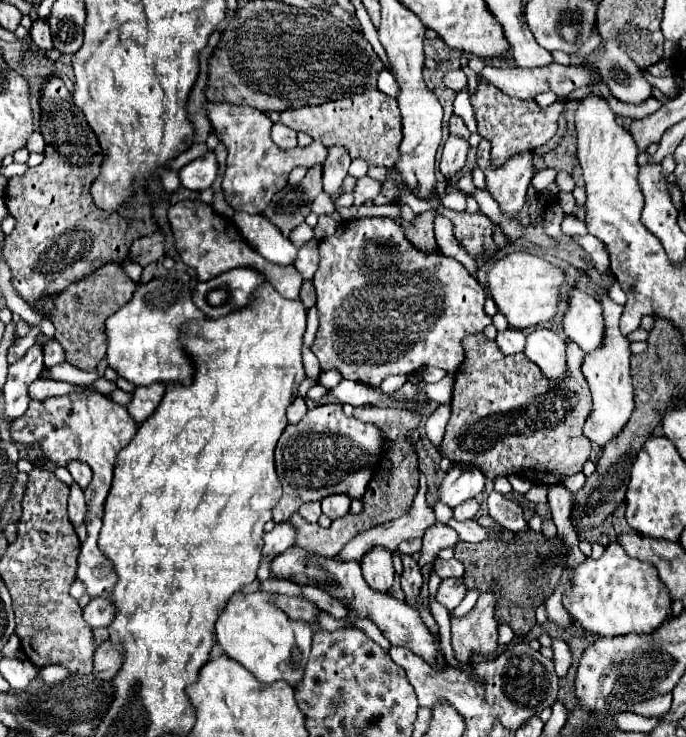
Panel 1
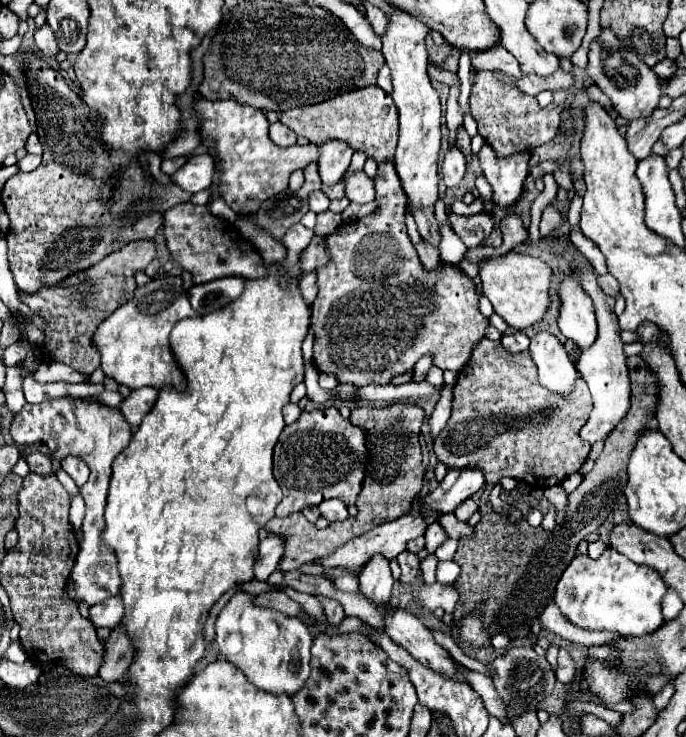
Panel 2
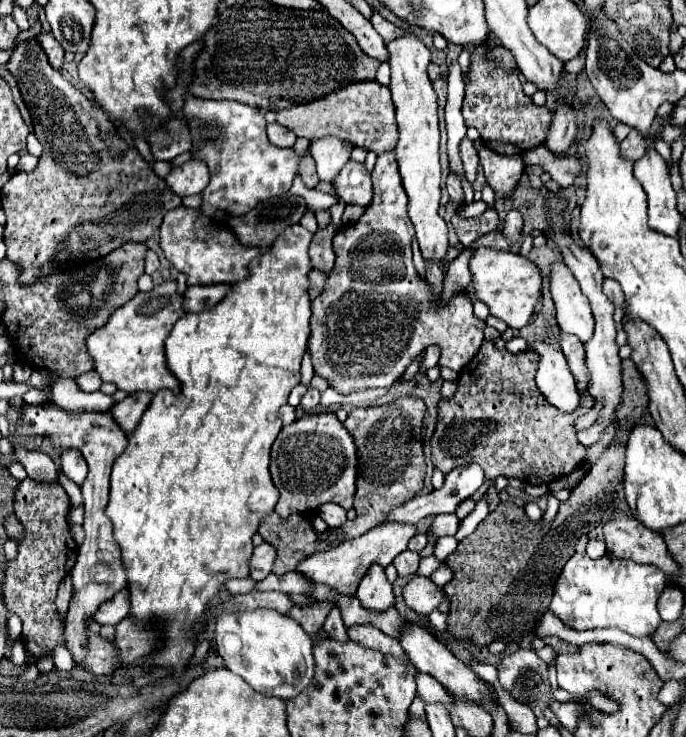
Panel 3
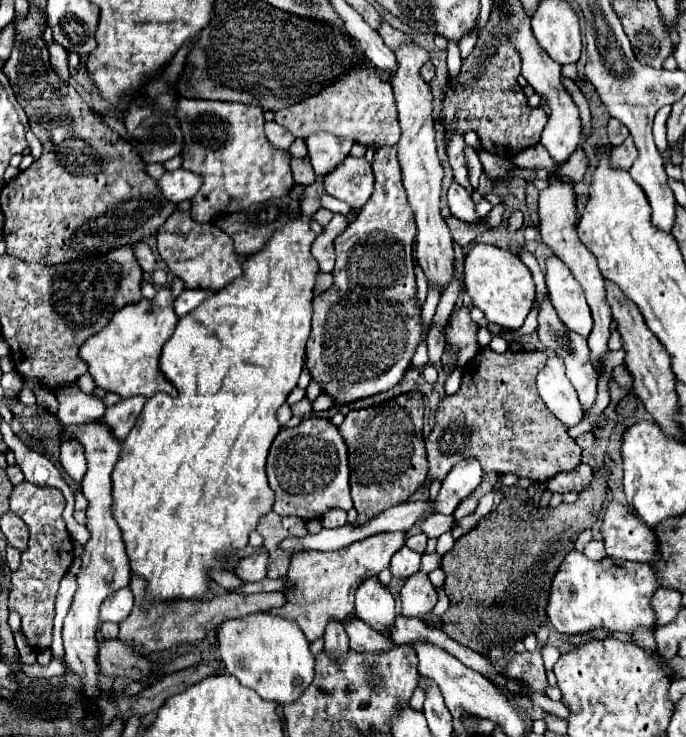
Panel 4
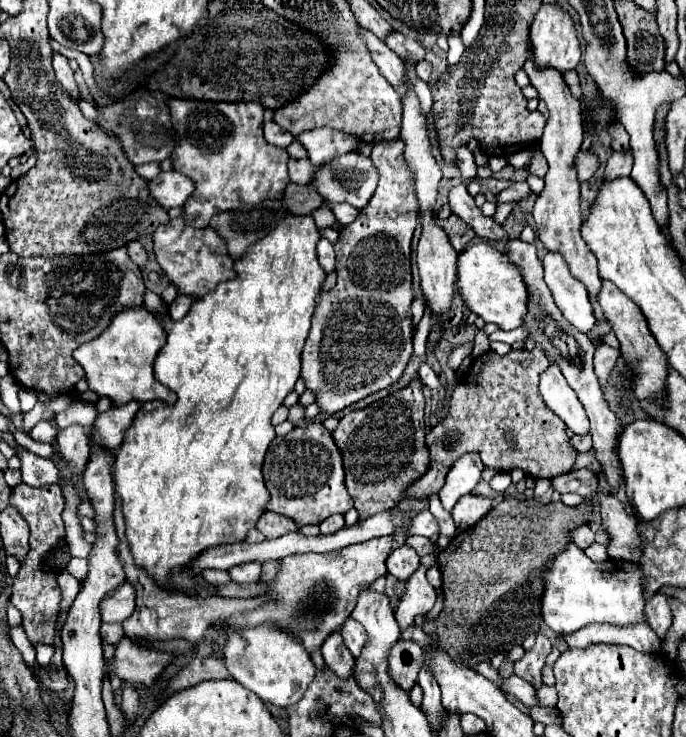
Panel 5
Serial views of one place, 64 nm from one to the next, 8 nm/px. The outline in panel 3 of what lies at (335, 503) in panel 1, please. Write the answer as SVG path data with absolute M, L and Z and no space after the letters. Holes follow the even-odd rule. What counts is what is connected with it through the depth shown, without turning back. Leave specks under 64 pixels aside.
M324 504L318 510L318 516L328 524L328 528L340 528L346 522L346 510L338 504Z

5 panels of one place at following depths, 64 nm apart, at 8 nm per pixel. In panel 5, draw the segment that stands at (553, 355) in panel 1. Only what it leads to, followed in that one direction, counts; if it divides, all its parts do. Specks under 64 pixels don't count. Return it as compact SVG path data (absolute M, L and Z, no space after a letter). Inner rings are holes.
M552 364L540 376L540 392L546 406L554 414L558 414L574 434L584 436L590 432L590 422L582 402L578 400L576 392L566 384L566 378Z

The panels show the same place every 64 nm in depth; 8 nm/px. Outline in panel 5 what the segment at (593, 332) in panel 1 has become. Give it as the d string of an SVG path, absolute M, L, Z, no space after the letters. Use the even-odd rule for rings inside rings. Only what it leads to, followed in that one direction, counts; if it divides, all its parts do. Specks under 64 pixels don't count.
M546 252L542 264L544 280L552 290L556 306L562 310L564 318L570 324L574 324L580 332L586 334L596 324L586 286L570 274L566 260L558 256L558 252Z

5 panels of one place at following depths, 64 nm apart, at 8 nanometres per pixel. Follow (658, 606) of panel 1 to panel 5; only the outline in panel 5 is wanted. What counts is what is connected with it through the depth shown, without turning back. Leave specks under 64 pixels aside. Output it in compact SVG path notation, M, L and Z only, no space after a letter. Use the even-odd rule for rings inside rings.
M568 542L546 570L540 612L550 630L556 634L570 634L588 624L630 626L644 622L644 604L640 566L616 560L594 564L582 548Z

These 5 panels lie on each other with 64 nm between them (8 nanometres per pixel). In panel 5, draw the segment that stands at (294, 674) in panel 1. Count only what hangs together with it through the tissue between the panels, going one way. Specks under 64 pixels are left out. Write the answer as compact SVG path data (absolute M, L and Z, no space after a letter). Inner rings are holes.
M270 624L250 628L244 632L228 632L224 662L236 682L252 690L264 702L270 702L280 708L296 704L304 696L308 684L314 680L316 674L310 654L302 650L302 644L298 644L298 640L288 632L282 632L280 628L274 628Z

